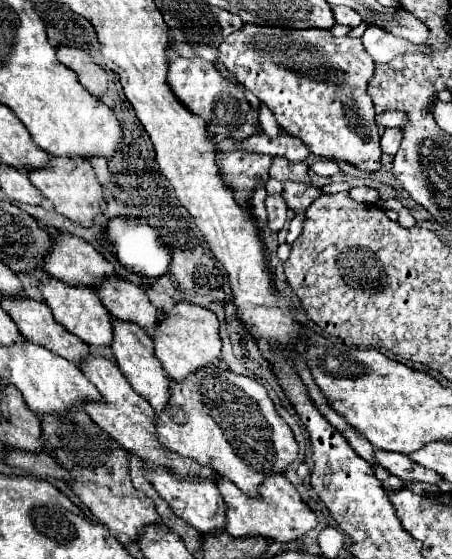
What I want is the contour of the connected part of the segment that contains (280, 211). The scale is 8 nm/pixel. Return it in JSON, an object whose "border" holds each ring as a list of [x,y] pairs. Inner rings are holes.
{"border":[[[282,192],[280,194],[268,194],[264,204],[266,204],[266,212],[268,212],[268,226],[274,232],[282,230],[286,224],[286,218],[288,218],[288,206],[282,198]]]}

